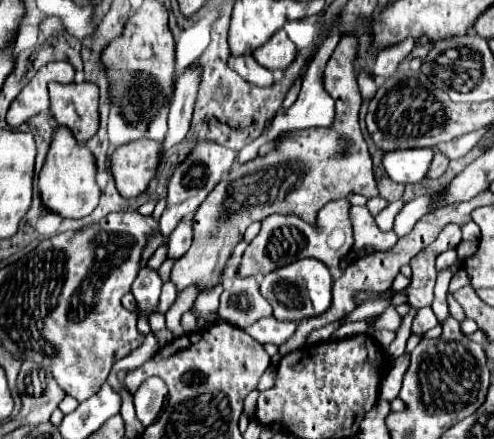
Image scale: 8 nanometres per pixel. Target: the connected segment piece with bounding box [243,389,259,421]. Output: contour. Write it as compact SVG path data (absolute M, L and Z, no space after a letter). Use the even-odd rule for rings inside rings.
M251 391L247 397L245 397L245 415L249 417L249 421L255 419L255 407L257 407L257 397L259 397L259 391Z

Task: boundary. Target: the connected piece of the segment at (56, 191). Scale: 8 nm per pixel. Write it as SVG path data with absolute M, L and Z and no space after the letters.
M57 125L53 129L53 139L47 159L37 179L45 207L61 217L73 217L73 219L81 219L93 213L101 195L95 175L97 175L97 163L93 153L83 143L79 143L65 125Z

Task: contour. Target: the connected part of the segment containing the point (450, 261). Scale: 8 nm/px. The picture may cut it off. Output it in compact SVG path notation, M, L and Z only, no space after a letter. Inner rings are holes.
M449 249L449 251L445 251L445 253L441 253L437 257L437 271L445 269L449 265L455 265L455 263L457 263L457 251L455 249Z

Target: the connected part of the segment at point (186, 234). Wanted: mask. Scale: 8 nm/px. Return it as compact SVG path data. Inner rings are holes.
M181 221L181 225L167 237L167 259L179 259L185 255L185 251L191 247L193 241L193 229L191 223Z

